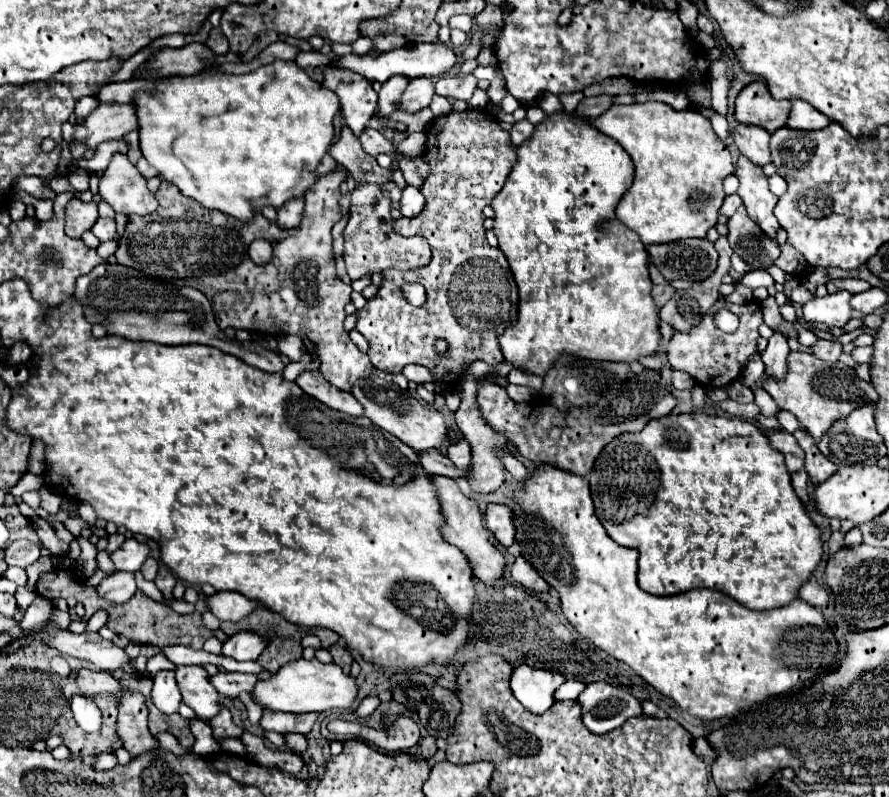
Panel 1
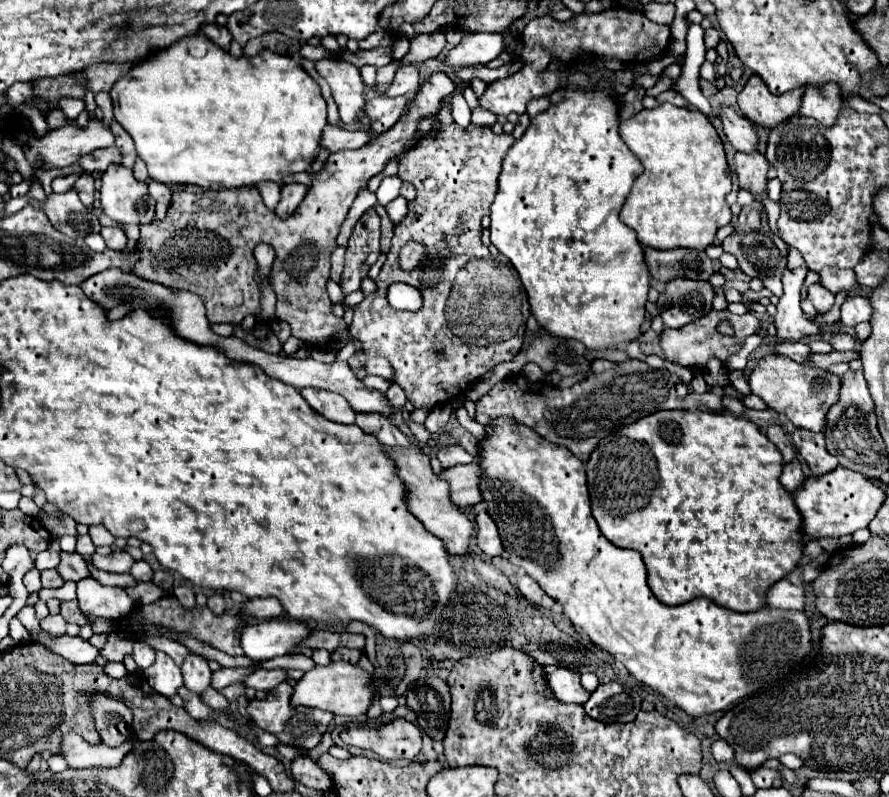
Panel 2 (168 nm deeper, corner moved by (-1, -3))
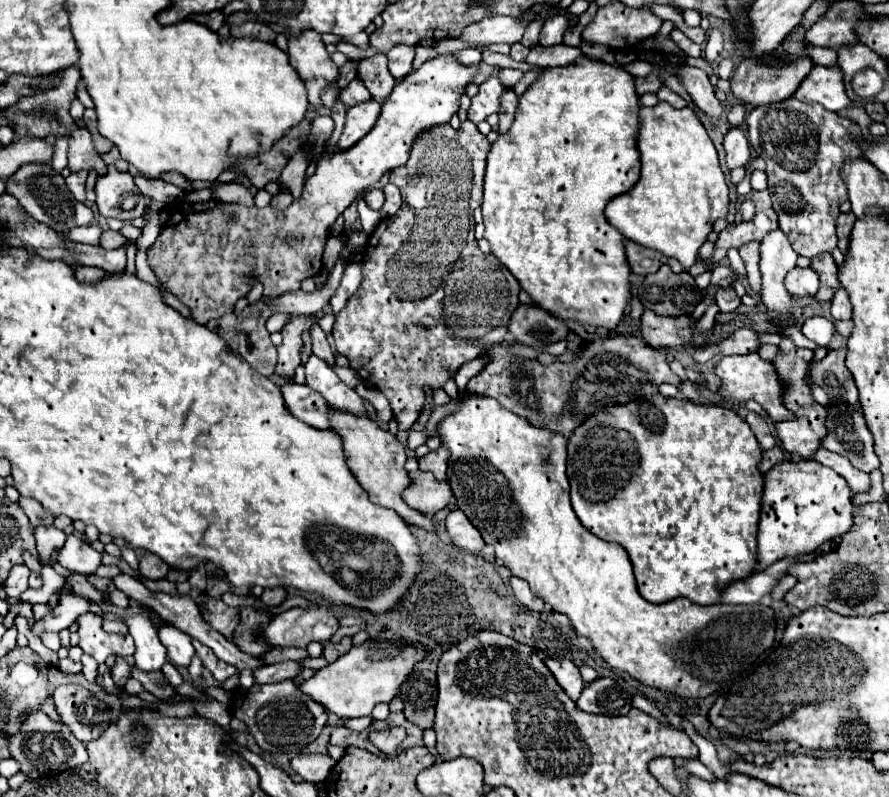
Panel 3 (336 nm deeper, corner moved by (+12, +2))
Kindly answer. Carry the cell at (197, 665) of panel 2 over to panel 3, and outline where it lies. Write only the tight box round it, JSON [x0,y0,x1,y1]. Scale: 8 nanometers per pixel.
[158,624,196,668]

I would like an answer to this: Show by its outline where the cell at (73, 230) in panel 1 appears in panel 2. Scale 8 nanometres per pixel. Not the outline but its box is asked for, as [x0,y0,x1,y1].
[41,187,101,239]

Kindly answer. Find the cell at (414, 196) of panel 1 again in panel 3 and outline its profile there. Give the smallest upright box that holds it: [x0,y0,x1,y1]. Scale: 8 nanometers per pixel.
[364,188,384,210]

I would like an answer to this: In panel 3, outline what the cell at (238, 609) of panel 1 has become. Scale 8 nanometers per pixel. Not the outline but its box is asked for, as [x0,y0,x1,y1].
[260,588,286,606]

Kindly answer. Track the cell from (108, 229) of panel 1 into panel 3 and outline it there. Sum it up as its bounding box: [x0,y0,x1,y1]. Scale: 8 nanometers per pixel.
[100,230,126,248]

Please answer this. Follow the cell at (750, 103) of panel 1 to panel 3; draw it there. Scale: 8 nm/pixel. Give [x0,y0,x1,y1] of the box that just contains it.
[730,56,812,106]

